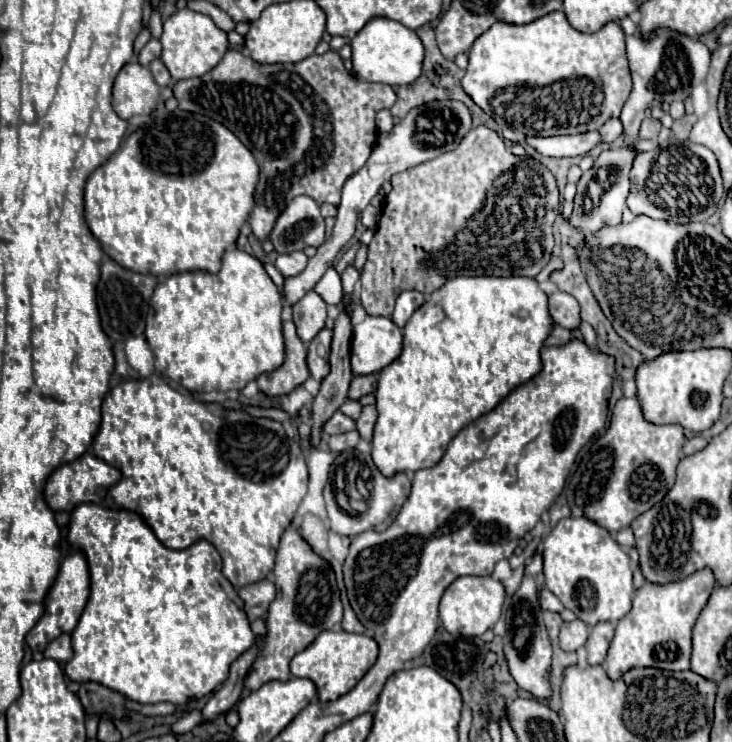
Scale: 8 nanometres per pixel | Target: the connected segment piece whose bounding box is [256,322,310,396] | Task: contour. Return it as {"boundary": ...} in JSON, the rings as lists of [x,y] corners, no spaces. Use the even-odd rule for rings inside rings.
{"boundary":[[[284,322],[284,340],[286,340],[286,360],[284,364],[268,374],[262,374],[256,384],[266,396],[284,396],[296,390],[310,376],[306,366],[306,346],[298,338],[294,322]]]}

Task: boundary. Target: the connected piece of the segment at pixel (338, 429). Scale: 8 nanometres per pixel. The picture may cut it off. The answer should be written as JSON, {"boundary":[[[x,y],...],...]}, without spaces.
{"boundary":[[[336,412],[324,426],[322,426],[322,432],[324,434],[342,434],[342,432],[348,432],[348,430],[354,430],[356,424],[352,418],[344,416],[342,412]]]}

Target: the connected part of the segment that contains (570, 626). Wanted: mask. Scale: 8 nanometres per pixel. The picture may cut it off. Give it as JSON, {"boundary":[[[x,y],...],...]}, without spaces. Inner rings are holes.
{"boundary":[[[574,620],[574,622],[564,622],[564,626],[560,628],[560,648],[566,652],[576,652],[580,646],[586,644],[590,634],[590,626],[584,624],[582,620]]]}

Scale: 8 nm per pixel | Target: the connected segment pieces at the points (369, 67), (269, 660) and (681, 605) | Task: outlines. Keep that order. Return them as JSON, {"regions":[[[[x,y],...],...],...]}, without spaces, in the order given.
{"regions":[[[[372,18],[350,42],[352,46],[352,68],[360,80],[380,82],[388,86],[412,84],[422,72],[424,44],[418,34],[396,20]]],[[[290,526],[280,540],[274,566],[274,584],[276,584],[276,600],[270,604],[268,614],[264,618],[266,624],[264,650],[260,652],[260,656],[256,658],[244,680],[244,686],[248,690],[258,690],[262,684],[270,680],[280,682],[290,680],[288,670],[290,660],[300,650],[308,648],[320,632],[336,630],[342,622],[342,602],[332,568],[326,560],[322,560],[310,550],[310,546],[300,538],[294,526]]],[[[708,568],[694,572],[692,576],[670,582],[670,584],[650,584],[646,582],[640,590],[636,590],[630,612],[618,622],[614,640],[610,642],[610,650],[604,662],[604,670],[608,678],[622,678],[628,670],[640,668],[660,668],[660,670],[688,670],[690,668],[690,652],[692,652],[692,628],[702,608],[706,606],[712,590],[716,588],[716,580]]]]}

